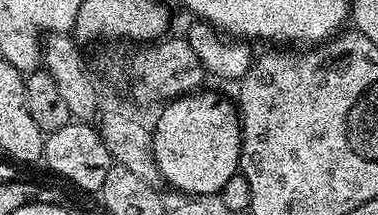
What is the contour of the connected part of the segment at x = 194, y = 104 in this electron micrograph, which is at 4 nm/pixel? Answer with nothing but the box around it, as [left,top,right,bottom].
[152,92,242,199]

